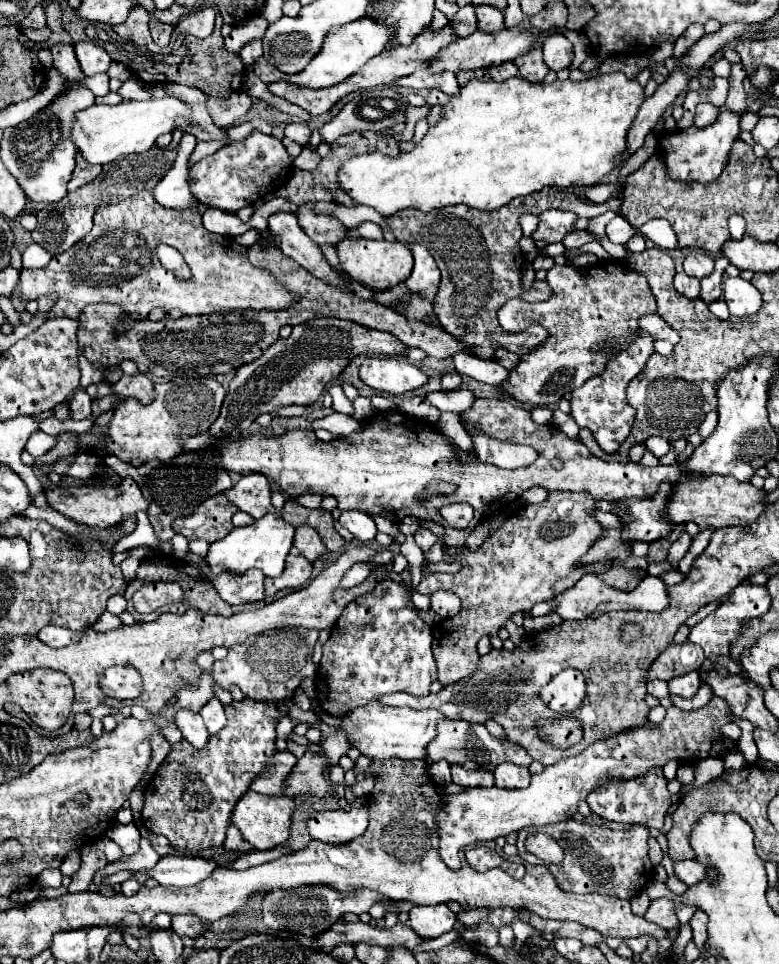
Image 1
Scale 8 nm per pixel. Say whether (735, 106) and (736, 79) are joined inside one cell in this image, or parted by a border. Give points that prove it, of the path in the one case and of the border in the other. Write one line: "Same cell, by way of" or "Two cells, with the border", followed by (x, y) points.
Same cell, by way of (738, 93)

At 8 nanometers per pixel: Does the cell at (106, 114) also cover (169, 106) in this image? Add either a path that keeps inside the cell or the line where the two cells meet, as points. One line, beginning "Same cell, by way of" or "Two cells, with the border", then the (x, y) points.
Same cell, by way of (137, 119)

